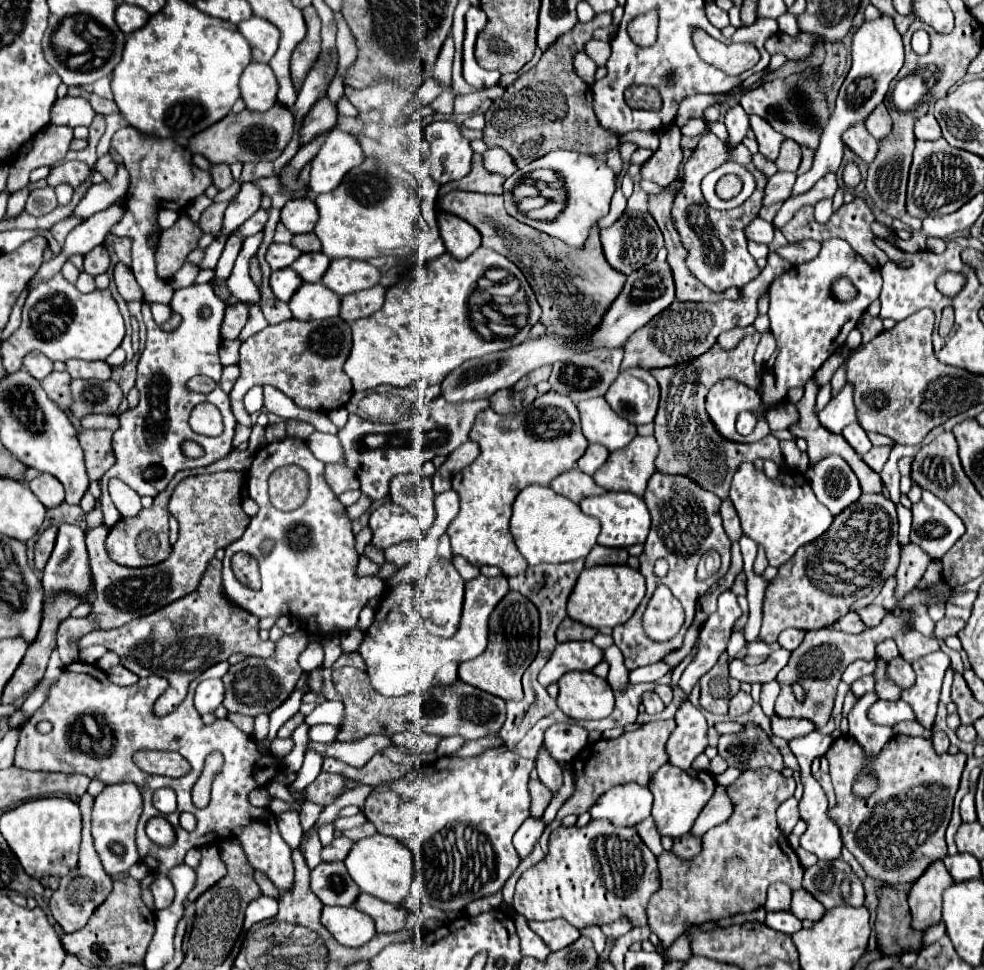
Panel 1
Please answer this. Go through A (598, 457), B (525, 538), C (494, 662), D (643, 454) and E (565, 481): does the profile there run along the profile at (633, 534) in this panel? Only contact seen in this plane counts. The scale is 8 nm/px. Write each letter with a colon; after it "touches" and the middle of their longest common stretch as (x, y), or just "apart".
A: apart
B: touches (592, 517)
C: apart
D: touches (626, 491)
E: touches (593, 495)

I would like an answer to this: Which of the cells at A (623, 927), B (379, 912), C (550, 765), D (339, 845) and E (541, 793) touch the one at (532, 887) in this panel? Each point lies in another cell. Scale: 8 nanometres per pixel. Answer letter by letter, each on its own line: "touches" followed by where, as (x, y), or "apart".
A: touches (620, 918)
B: apart
C: apart
D: apart
E: apart

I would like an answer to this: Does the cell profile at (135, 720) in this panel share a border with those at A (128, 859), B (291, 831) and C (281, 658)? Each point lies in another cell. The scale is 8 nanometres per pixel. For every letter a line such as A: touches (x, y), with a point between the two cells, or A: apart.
A: touches (141, 811)
B: touches (280, 833)
C: touches (225, 673)

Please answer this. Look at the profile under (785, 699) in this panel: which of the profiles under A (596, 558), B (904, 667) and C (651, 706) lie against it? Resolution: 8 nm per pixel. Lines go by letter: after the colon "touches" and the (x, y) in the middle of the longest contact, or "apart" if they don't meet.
A: apart
B: touches (905, 659)
C: apart

